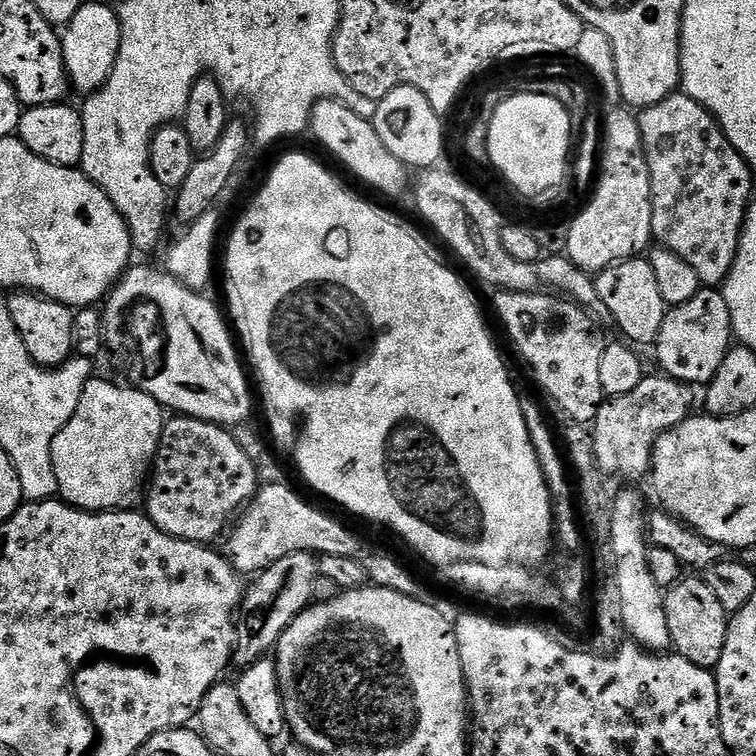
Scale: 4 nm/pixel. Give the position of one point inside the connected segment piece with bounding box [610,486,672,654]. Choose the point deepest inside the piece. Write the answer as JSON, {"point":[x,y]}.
{"point":[643,611]}

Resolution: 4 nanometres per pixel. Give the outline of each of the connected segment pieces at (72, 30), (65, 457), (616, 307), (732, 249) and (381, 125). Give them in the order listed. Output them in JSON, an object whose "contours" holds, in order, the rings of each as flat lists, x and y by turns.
{"contours":[[[92,2,83,4,78,10,78,14,74,14,71,24,67,25,62,32,61,48,63,50,63,60,71,85,75,89,77,87,84,91,84,94,90,94,100,88,108,80,109,74,113,70,120,46,121,24,117,9,113,5,111,8,108,4,92,4]],[[99,378,87,380,74,418,70,418,54,438,52,461,54,478,58,478,59,499,81,512,130,512,139,509,145,499,146,481,152,471,152,461,156,459,166,412,150,394,135,386,127,387]],[[633,258,612,264,595,277,598,298,610,310,611,323,620,327,625,341,633,345,655,345,658,330,662,330,666,305,662,302,662,294,658,290,658,281,654,279,654,270,649,266,647,259]],[[673,94,654,102,654,106,639,109,640,133,646,162,650,170,652,191,652,238,661,248,674,250,698,274,701,285,720,286,734,266,740,236,744,233,744,218,748,203,754,198,754,174,740,157,738,150,726,138,718,122,694,98]],[[396,88,376,105,376,133,378,138,406,166,436,166,441,163,440,155,444,152,444,124,441,113,435,112,430,102,418,90,413,88]]]}

